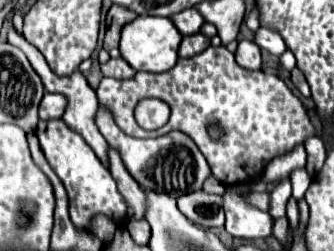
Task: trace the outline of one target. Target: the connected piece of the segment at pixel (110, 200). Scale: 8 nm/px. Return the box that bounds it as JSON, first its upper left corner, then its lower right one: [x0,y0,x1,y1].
[38,119,128,231]

